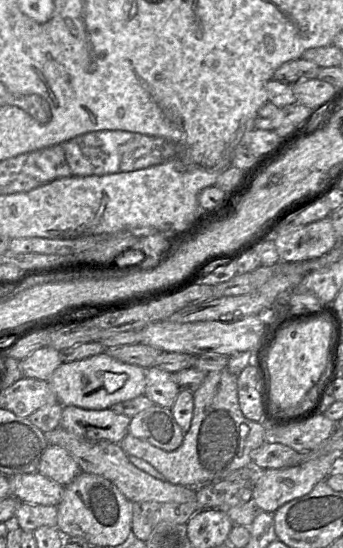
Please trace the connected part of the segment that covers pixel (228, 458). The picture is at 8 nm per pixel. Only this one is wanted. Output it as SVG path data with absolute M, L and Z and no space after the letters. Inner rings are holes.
M227 369L207 373L193 397L190 429L185 433L179 448L167 452L129 433L120 446L128 456L138 457L151 464L164 476L165 481L198 488L223 480L236 470L252 466L251 453L269 439L269 430L265 422L254 422L243 415L238 401L237 376Z

